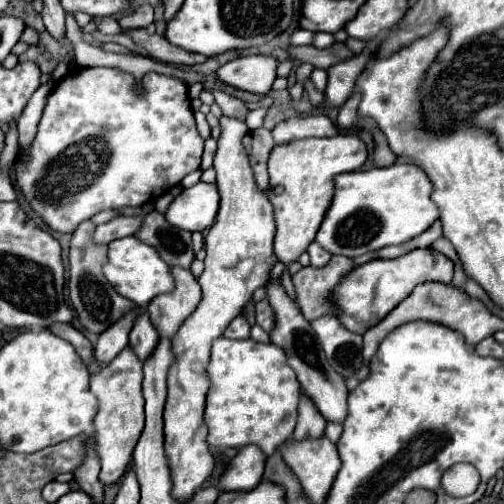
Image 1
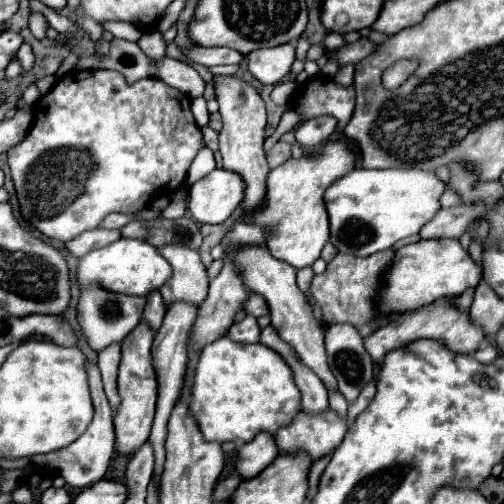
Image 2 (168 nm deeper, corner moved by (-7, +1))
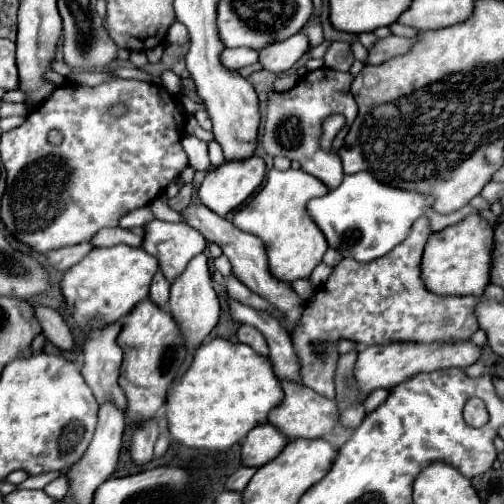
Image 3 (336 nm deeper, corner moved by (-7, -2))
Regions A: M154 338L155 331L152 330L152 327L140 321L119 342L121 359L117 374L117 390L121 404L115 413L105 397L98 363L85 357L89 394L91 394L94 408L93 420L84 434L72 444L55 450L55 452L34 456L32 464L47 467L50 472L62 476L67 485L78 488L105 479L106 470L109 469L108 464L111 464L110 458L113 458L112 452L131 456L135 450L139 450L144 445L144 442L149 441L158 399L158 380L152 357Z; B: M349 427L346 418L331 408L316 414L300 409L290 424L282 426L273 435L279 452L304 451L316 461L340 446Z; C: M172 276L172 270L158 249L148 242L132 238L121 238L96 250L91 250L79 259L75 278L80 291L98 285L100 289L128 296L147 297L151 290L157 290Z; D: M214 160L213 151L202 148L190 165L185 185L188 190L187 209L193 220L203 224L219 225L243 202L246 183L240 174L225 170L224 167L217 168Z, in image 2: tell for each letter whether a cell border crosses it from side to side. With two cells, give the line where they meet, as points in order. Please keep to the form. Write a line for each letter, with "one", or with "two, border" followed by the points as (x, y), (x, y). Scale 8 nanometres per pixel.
A: two, border (113, 413), (112, 423), (115, 451)
B: one
C: one
D: two, border (216, 168), (200, 177), (187, 188)

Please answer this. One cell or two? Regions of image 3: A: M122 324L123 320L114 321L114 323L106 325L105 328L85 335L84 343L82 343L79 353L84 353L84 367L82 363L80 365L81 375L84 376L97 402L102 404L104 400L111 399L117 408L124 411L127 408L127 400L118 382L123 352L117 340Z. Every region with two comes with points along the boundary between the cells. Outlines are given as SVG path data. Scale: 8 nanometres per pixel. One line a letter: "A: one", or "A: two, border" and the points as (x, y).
A: one

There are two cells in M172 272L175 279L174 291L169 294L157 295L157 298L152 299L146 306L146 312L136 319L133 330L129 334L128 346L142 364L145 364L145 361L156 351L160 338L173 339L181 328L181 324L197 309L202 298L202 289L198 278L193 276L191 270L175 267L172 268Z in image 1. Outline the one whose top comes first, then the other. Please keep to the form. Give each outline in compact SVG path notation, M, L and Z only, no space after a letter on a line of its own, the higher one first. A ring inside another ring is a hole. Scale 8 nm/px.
M181 267L172 268L175 279L174 291L169 294L157 295L146 306L154 331L160 338L172 340L185 319L197 309L202 298L202 289L198 278L191 270Z
M144 312L133 324L133 330L129 334L128 346L141 363L145 364L145 361L156 351L159 341L160 335L154 331L150 317Z

